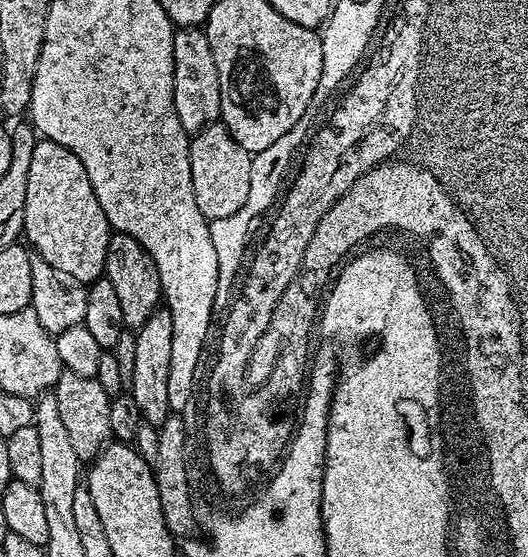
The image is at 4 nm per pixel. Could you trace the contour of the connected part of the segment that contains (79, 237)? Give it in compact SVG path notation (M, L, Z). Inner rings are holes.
M46 139L36 140L33 160L29 162L29 188L25 190L22 236L26 244L41 259L45 259L45 262L58 270L65 271L84 283L91 283L104 276L105 255L109 251L112 232L109 219L105 219L105 211L101 211L101 203L97 203L93 183L89 183L89 175L85 175L85 167L81 167L81 159L77 159L77 155L69 151L69 147L61 147L61 143L53 143Z

